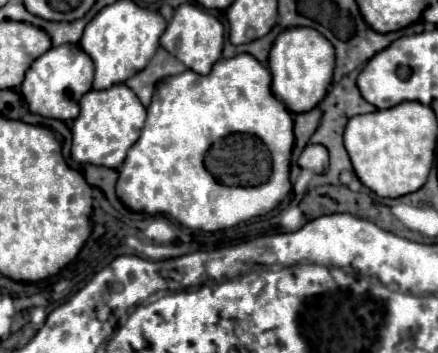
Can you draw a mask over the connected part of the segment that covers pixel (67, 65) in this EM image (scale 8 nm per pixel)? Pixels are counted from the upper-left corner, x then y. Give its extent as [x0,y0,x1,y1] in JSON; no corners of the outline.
[22,44,94,122]

